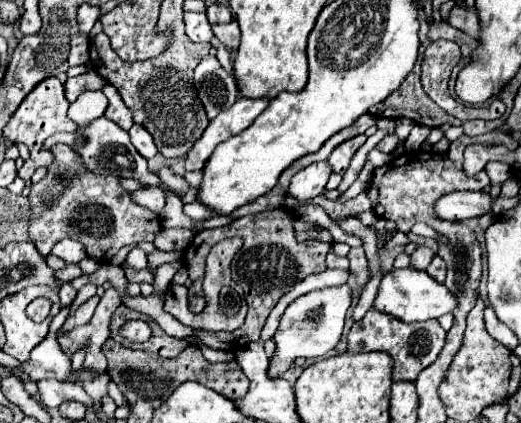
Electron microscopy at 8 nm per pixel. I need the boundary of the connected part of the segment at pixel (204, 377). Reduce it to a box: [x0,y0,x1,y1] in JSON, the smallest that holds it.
[101,339,249,397]

